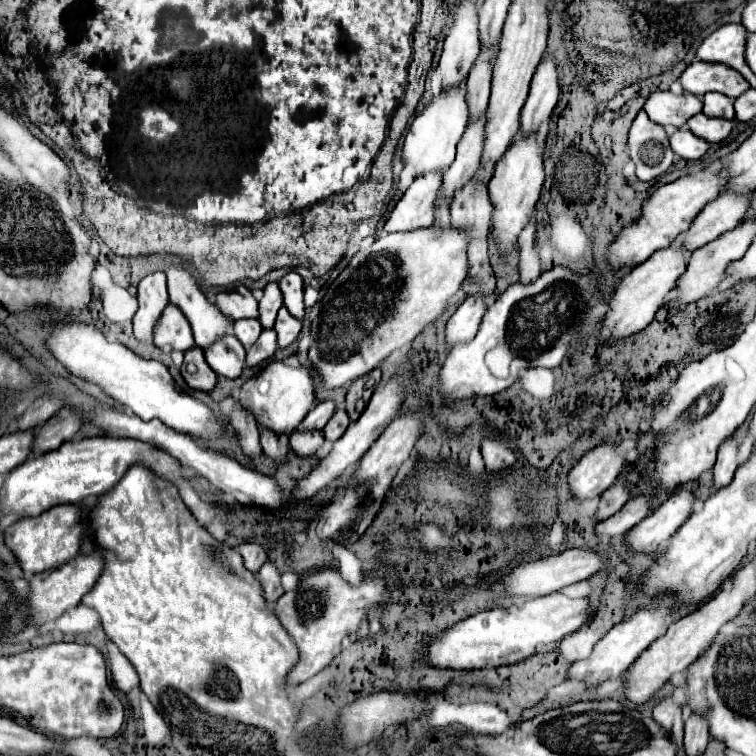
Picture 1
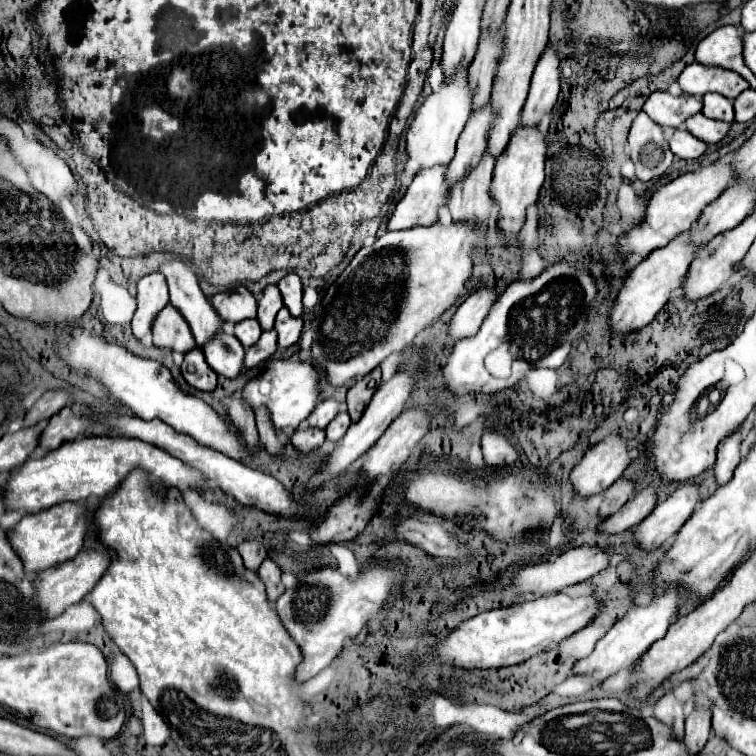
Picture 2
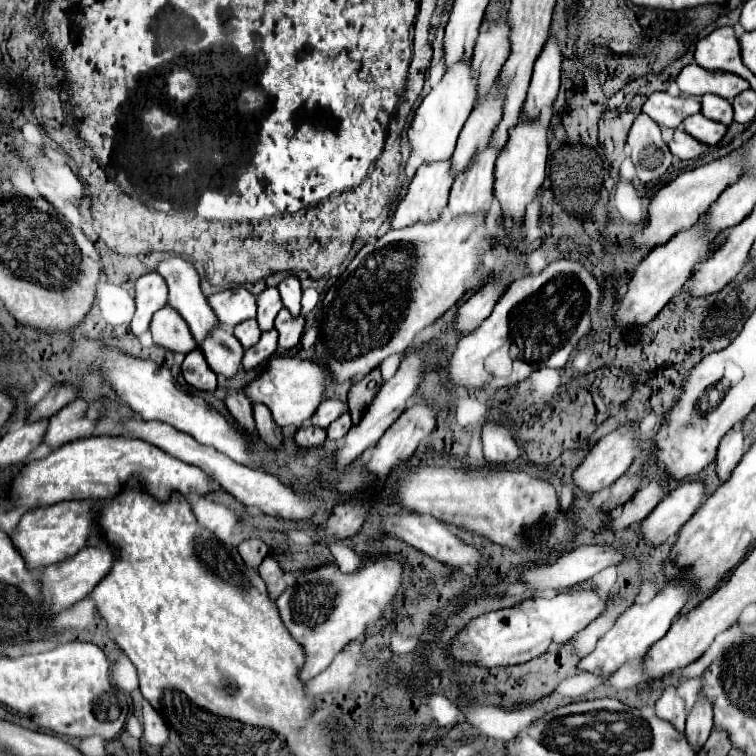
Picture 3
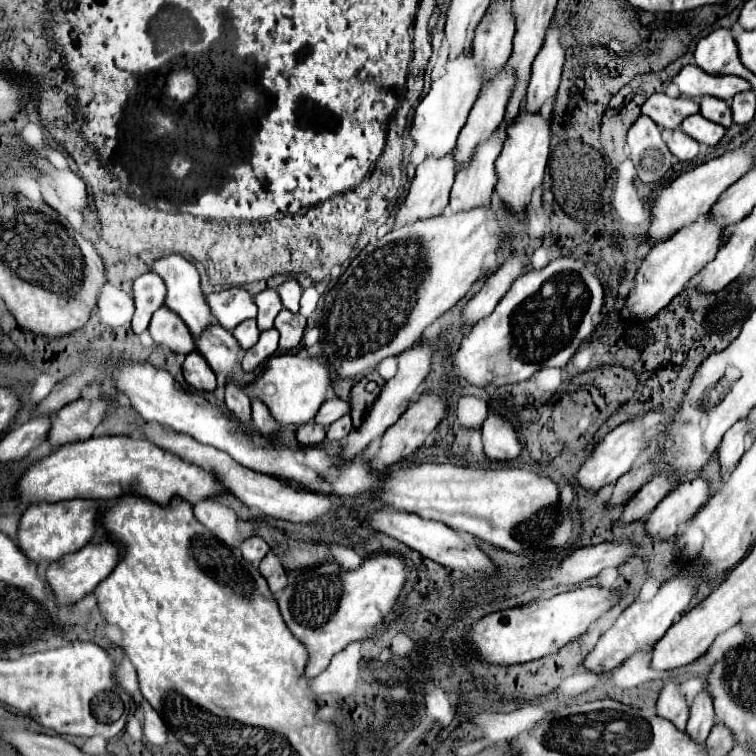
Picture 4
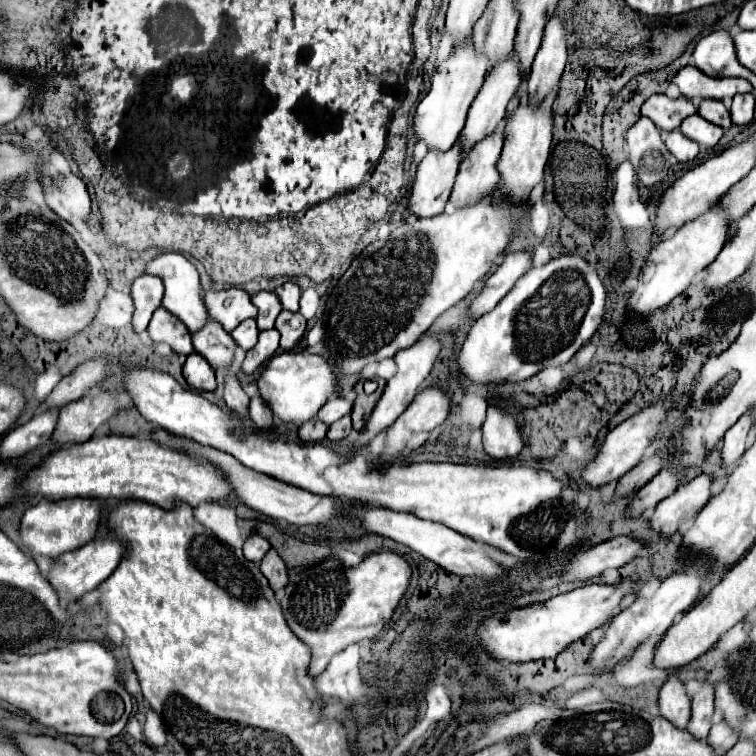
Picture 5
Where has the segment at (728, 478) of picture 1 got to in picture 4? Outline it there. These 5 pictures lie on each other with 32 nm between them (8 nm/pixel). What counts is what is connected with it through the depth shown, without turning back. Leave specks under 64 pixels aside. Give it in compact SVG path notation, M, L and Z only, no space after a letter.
M746 420L736 422L722 438L718 446L718 462L720 462L720 472L726 476L742 458L746 452L744 448L744 438L746 438Z

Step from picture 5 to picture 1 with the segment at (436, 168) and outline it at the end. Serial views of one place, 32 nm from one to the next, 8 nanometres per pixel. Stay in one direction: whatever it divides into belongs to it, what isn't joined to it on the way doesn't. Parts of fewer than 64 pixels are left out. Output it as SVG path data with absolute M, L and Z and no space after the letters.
M428 172L416 178L394 206L390 218L384 224L384 232L410 232L416 228L430 228L434 222L434 204L440 186L440 172Z

